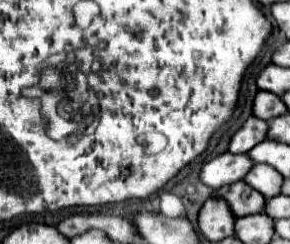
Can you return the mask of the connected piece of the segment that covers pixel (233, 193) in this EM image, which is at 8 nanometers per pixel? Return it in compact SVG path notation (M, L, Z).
M237 182L237 184L223 186L221 190L213 192L213 196L227 198L235 216L259 214L265 208L265 196L261 196L257 190L253 190L247 182Z

